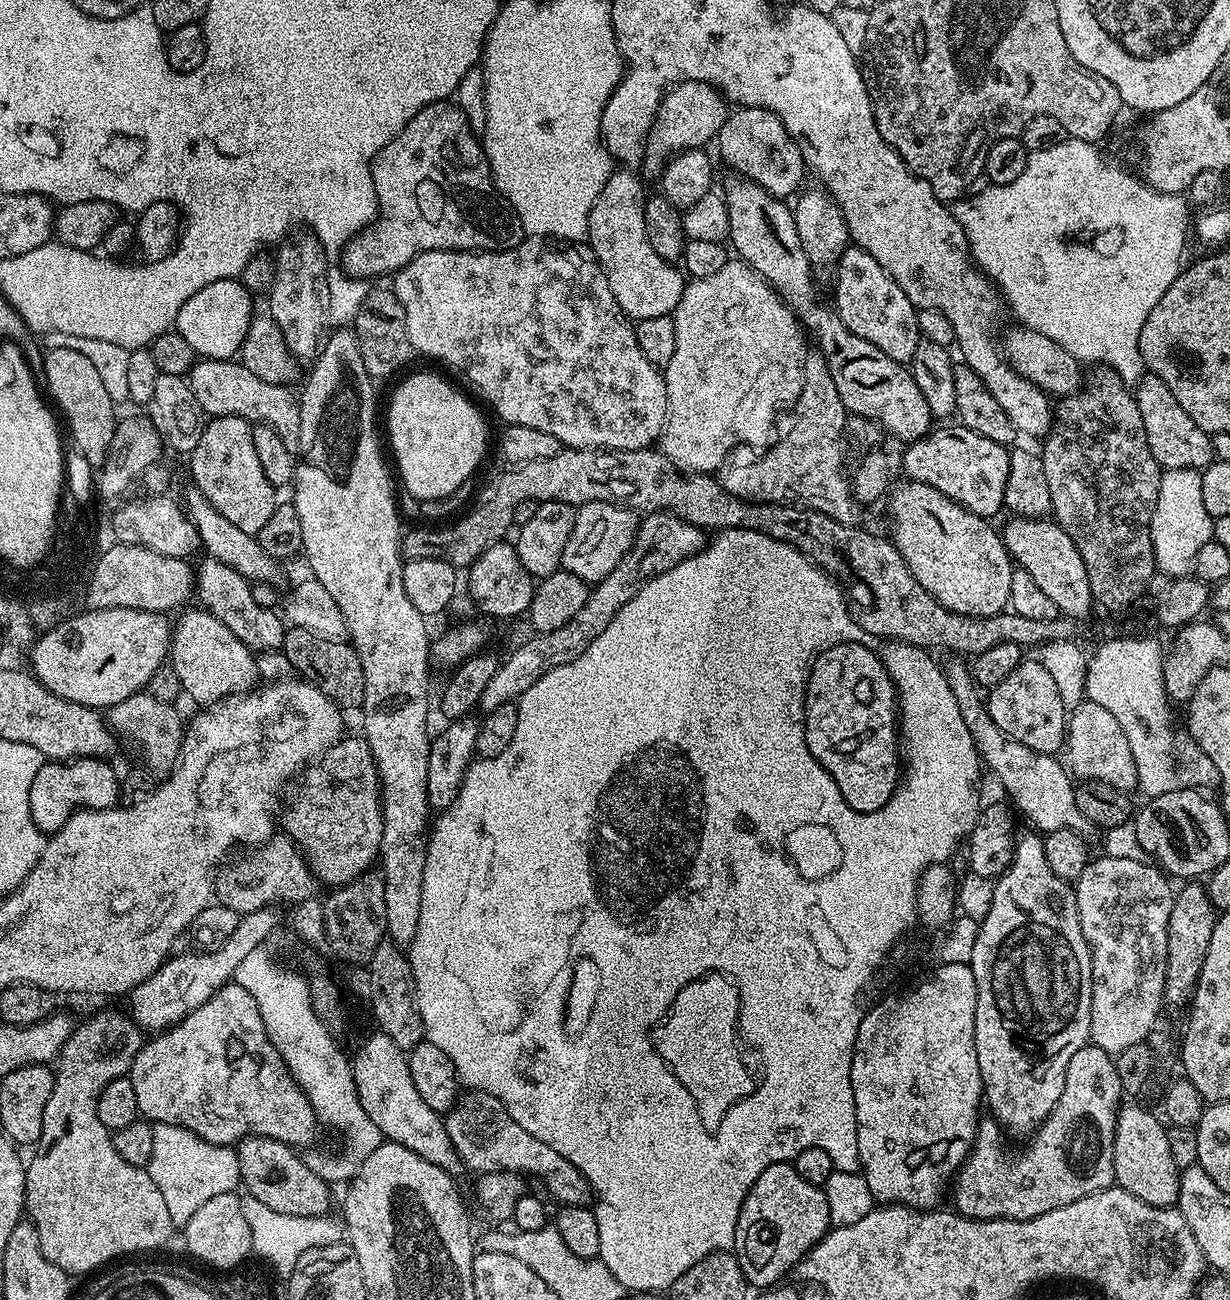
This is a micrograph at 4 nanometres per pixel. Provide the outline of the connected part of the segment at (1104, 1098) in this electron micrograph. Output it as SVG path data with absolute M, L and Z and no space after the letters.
M1091 1042L1085 1044L1082 1050L1078 1050L1078 1054L1074 1054L1074 1058L1070 1058L1070 1066L1066 1066L1066 1086L1062 1090L1062 1098L1058 1098L1058 1106L1054 1106L1054 1110L1050 1110L1039 1128L1031 1133L1027 1141L1029 1144L1025 1148L1020 1148L1017 1152L1007 1152L1004 1149L1005 1137L995 1119L984 1118L977 1123L972 1149L954 1177L955 1211L970 1220L1029 1220L1050 1210L1058 1210L1058 1206L1070 1206L1070 1202L1078 1202L1078 1198L1086 1198L1103 1188L1113 1187L1116 1179L1116 1116L1120 1113L1124 1099L1125 1094L1122 1082L1118 1080L1113 1053L1102 1050Z

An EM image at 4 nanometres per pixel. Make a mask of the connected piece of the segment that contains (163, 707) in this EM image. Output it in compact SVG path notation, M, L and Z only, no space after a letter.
M139 692L115 704L106 714L113 733L121 739L126 738L138 748L143 767L160 782L167 780L176 769L184 744L184 718L177 710L173 704L159 702L153 695Z

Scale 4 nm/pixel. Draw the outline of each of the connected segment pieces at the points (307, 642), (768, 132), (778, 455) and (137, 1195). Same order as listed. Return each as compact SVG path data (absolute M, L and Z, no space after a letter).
M288 628L284 633L282 650L286 654L286 658L290 658L293 673L299 674L314 687L321 688L324 693L336 701L337 705L363 705L362 662L351 643L342 640L330 642L330 638L318 638L318 634L310 634L310 630Z
M737 107L720 128L719 144L721 158L732 167L735 175L753 180L772 196L792 198L801 191L806 177L804 159L786 126L773 112L764 108Z
M809 351L804 357L804 385L794 408L800 411L800 417L789 426L788 433L765 456L760 456L749 464L725 463L718 472L720 485L727 492L733 492L738 498L751 500L754 504L803 506L836 520L844 520L852 504L854 505L850 476L847 471L844 473L844 452L840 449L840 440L842 444L846 436L846 413L842 398L838 398L838 390L834 390L834 378L830 378L830 370L819 351Z
M127 1011L100 1012L97 1016L90 1017L85 1024L80 1025L79 1023L73 1029L72 1037L68 1039L66 1046L61 1050L58 1063L55 1065L56 1081L54 1082L54 1090L50 1094L50 1102L46 1102L46 1114L42 1114L42 1134L34 1148L36 1157L32 1161L29 1159L26 1164L24 1202L27 1215L32 1215L29 1216L31 1223L36 1226L36 1241L41 1246L42 1254L46 1254L46 1258L50 1262L54 1262L54 1266L58 1266L63 1272L69 1274L92 1272L95 1268L102 1267L107 1260L114 1259L115 1256L124 1256L127 1252L144 1252L147 1248L156 1248L159 1244L166 1243L168 1235L174 1232L174 1225L171 1222L169 1211L166 1210L166 1201L162 1198L162 1191L155 1185L148 1171L126 1162L126 1158L122 1158L122 1154L118 1154L118 1150L114 1150L110 1130L106 1126L102 1126L102 1118L98 1118L98 1110L96 1109L96 1100L102 1094L102 1090L106 1090L106 1086L110 1086L110 1082L114 1082L118 1077L128 1076L131 1073L134 1058L145 1043L145 1033Z

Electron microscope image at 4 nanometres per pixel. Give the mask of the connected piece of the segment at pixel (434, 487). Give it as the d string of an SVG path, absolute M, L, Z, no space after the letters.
M428 372L408 376L397 386L392 405L388 408L388 436L392 439L392 452L400 467L400 480L405 490L420 500L440 500L458 491L479 466L484 456L484 443L488 440L488 432L484 429L479 410L462 393L455 392L446 381Z

